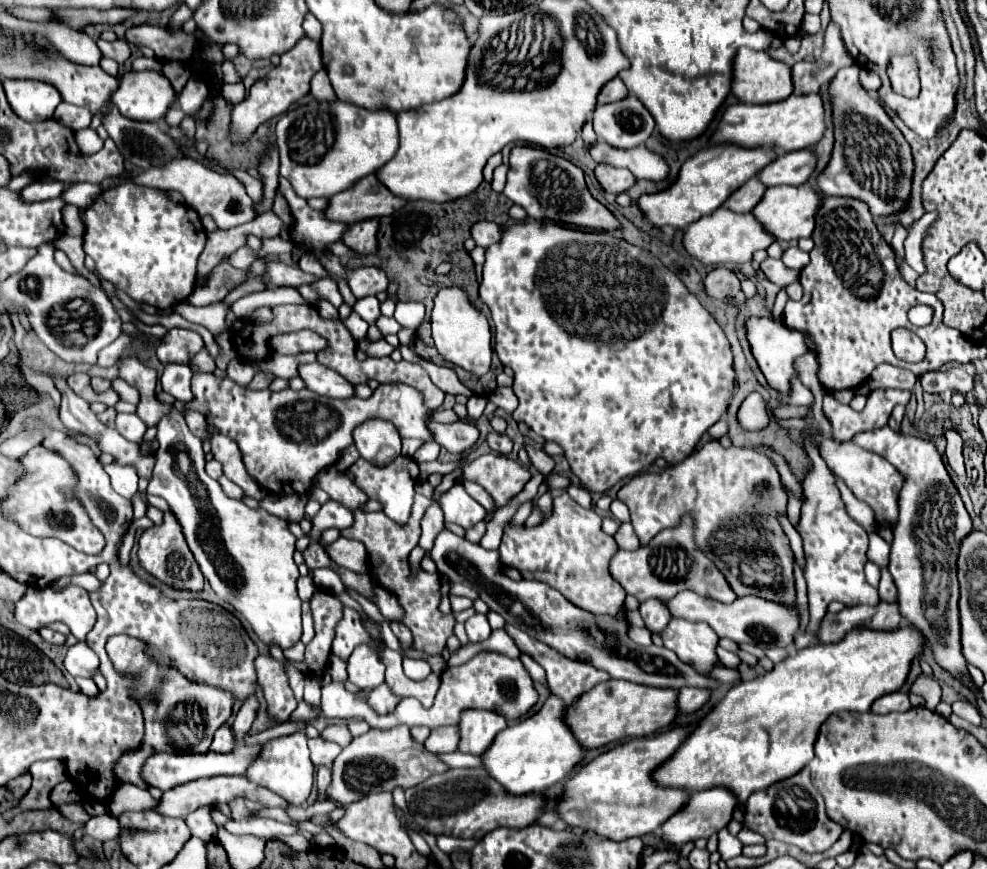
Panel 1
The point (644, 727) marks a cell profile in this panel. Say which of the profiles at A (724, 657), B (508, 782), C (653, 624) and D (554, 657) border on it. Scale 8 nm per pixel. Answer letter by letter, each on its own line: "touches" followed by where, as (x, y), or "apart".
A: apart
B: touches (572, 731)
C: apart
D: touches (590, 689)

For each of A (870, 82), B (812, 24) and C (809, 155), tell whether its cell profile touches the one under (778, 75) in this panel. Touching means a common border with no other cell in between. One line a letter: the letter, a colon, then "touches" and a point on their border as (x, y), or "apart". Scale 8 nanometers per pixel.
A: apart
B: apart
C: apart

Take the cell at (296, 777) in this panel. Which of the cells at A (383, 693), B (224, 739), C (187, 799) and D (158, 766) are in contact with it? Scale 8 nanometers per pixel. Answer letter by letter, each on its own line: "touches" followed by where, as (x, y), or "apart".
A: apart
B: apart
C: touches (262, 785)
D: touches (253, 758)

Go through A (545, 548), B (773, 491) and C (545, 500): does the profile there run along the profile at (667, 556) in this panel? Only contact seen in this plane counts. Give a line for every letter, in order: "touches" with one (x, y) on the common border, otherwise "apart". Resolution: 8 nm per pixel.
A: touches (613, 576)
B: touches (697, 547)
C: apart

